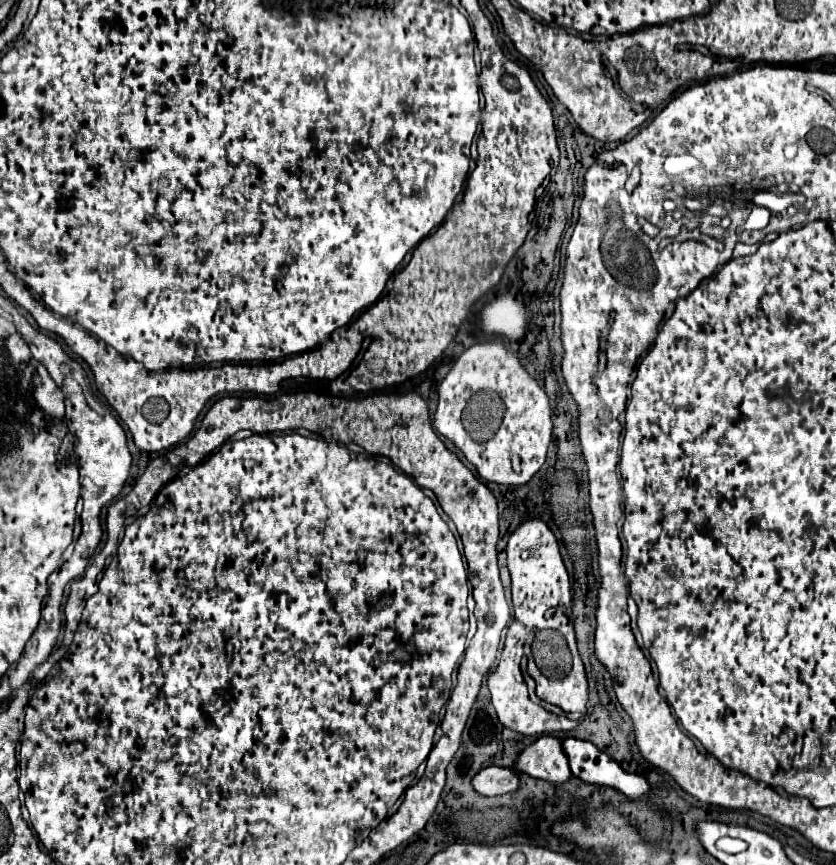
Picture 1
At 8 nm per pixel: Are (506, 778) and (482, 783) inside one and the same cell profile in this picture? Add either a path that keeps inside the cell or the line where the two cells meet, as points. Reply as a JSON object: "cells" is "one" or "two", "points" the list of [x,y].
{"cells":"one","points":[[495,786]]}

